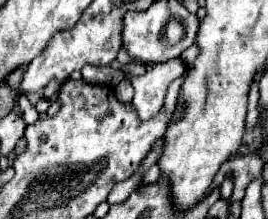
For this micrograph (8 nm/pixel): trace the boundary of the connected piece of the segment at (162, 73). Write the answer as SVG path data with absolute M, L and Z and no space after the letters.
M172 59L172 61L164 61L164 63L148 63L146 73L142 77L128 75L130 83L136 89L132 105L136 105L140 119L146 121L148 117L154 117L160 111L160 107L164 105L168 85L176 77L184 75L184 71L186 71L186 67L182 65L182 61Z

